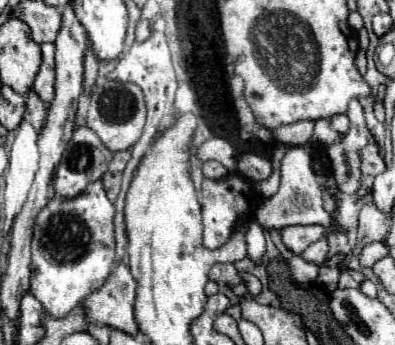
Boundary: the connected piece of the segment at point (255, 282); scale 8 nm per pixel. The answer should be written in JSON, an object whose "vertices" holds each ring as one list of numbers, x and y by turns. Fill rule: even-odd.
{"vertices":[[238,272,240,274,240,278,242,278,242,282,248,286,248,292,250,294,258,294,260,292,260,288,262,288,262,284,260,284,260,280,256,278,256,276,252,276,252,274,248,274,248,272]]}

